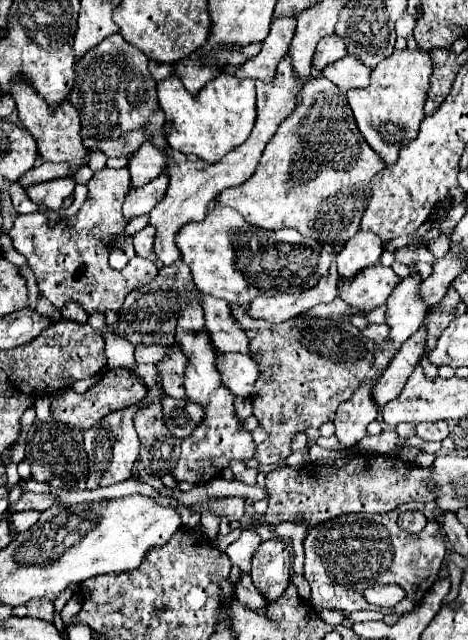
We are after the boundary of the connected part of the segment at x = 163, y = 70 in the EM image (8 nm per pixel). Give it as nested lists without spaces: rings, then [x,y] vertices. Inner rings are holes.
[[[151,61],[149,63],[149,73],[153,75],[153,79],[155,79],[155,83],[159,83],[161,79],[165,79],[167,75],[171,75],[171,65],[161,65],[161,63],[157,63],[157,61]]]

